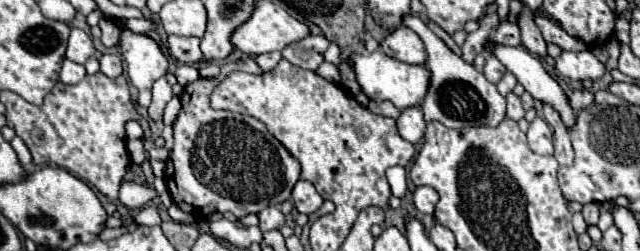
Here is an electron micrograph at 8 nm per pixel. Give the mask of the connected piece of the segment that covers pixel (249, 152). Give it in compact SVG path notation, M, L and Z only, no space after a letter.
M254 58L238 60L232 64L224 64L218 78L198 78L196 82L184 86L180 94L182 112L178 114L174 122L174 148L166 160L164 170L164 182L172 194L174 204L198 218L204 218L212 212L232 212L236 218L242 218L246 214L258 214L266 206L280 206L284 200L292 196L292 188L300 178L300 164L296 158L288 154L288 150L266 130L262 122L258 122L252 116L236 116L226 110L214 110L210 108L210 94L212 90L226 78L228 72L242 70L242 72L254 72L262 74Z

